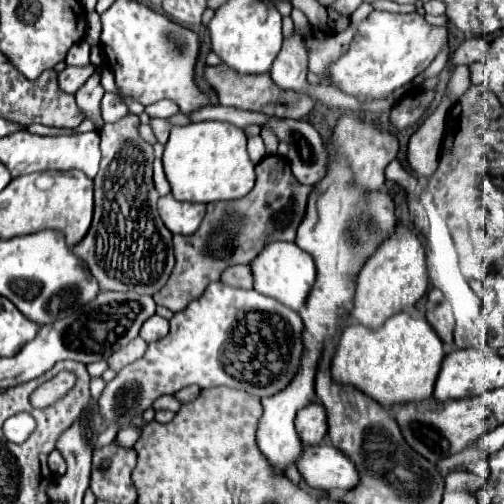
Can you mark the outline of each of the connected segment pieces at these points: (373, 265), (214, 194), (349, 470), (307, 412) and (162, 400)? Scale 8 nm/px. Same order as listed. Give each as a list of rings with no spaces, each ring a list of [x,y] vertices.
[[[398,224],[394,232],[390,232],[388,240],[382,242],[382,246],[378,246],[378,250],[362,266],[356,280],[354,308],[350,316],[364,324],[366,328],[378,328],[400,310],[412,308],[426,294],[426,290],[428,290],[426,250],[420,238],[410,228]]]
[[[192,122],[188,126],[174,126],[166,142],[162,156],[164,172],[172,188],[172,196],[180,202],[218,202],[218,200],[236,200],[246,196],[256,182],[254,164],[246,152],[246,134],[242,128],[230,122]]]
[[[332,444],[310,446],[298,460],[302,478],[318,490],[352,490],[360,484],[358,468],[352,460]]]
[[[314,400],[296,416],[296,432],[304,444],[320,444],[326,436],[326,412],[324,406]]]
[[[164,395],[154,402],[155,411],[162,409],[171,410],[177,413],[180,409],[180,403],[176,400],[174,395]]]

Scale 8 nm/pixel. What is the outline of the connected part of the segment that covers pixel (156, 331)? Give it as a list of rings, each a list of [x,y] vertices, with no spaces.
[[[154,314],[152,318],[148,318],[142,328],[140,328],[140,338],[144,338],[146,342],[154,342],[160,340],[168,334],[168,320],[160,318],[158,314]]]

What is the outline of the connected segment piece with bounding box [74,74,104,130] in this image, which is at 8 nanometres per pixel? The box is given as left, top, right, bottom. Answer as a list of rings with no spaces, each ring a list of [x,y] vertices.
[[[92,74],[86,84],[76,92],[76,104],[80,108],[80,112],[92,120],[96,124],[96,130],[102,130],[104,122],[102,122],[102,114],[100,114],[100,100],[104,96],[104,90],[100,86],[100,76]]]

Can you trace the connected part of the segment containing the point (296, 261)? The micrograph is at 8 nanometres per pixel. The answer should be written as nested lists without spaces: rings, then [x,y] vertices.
[[[272,242],[268,244],[254,260],[252,260],[252,274],[254,274],[254,288],[270,296],[294,312],[300,312],[306,304],[306,298],[316,284],[316,264],[310,254],[298,248],[294,242]]]

